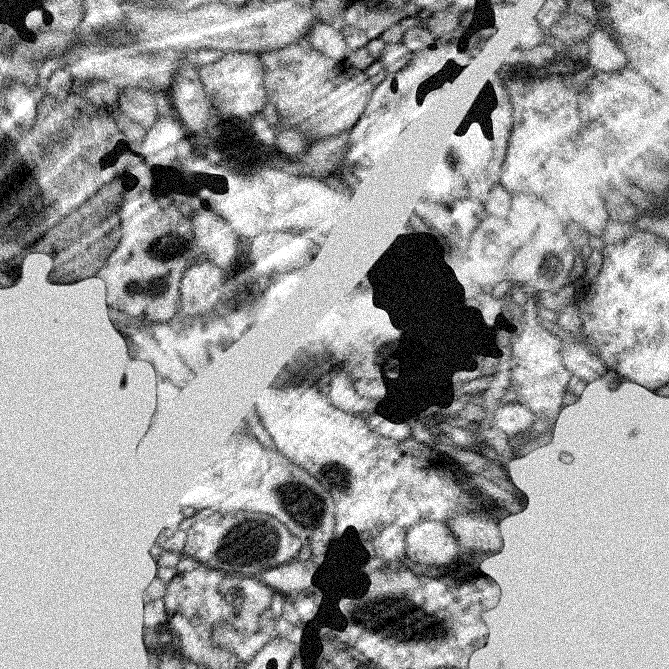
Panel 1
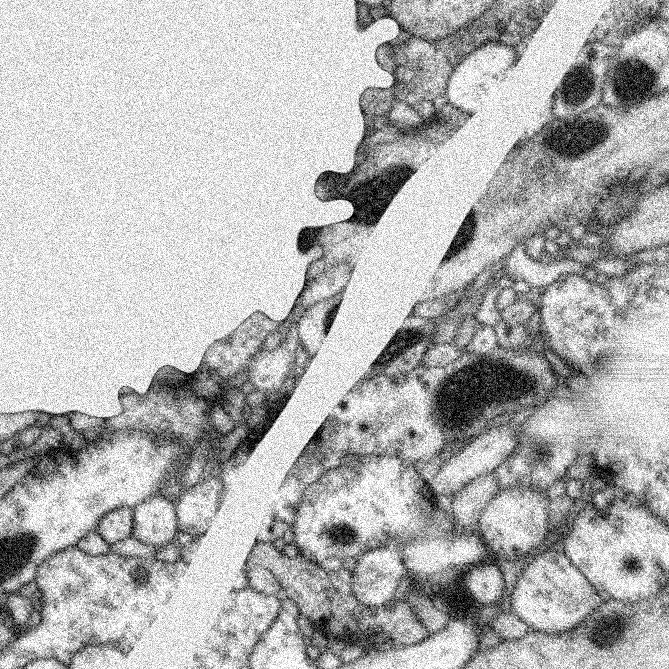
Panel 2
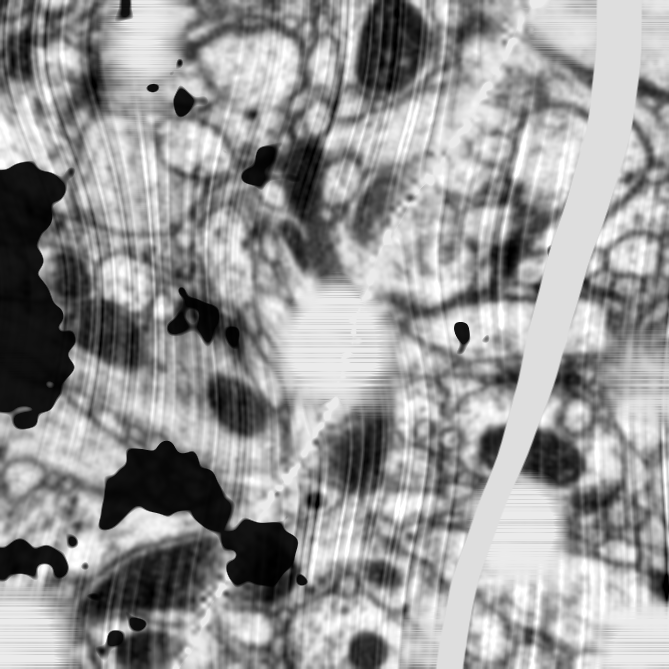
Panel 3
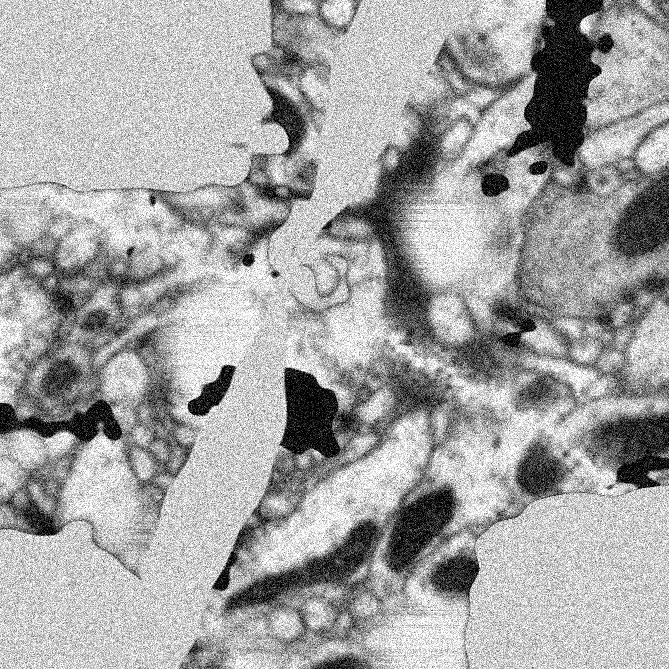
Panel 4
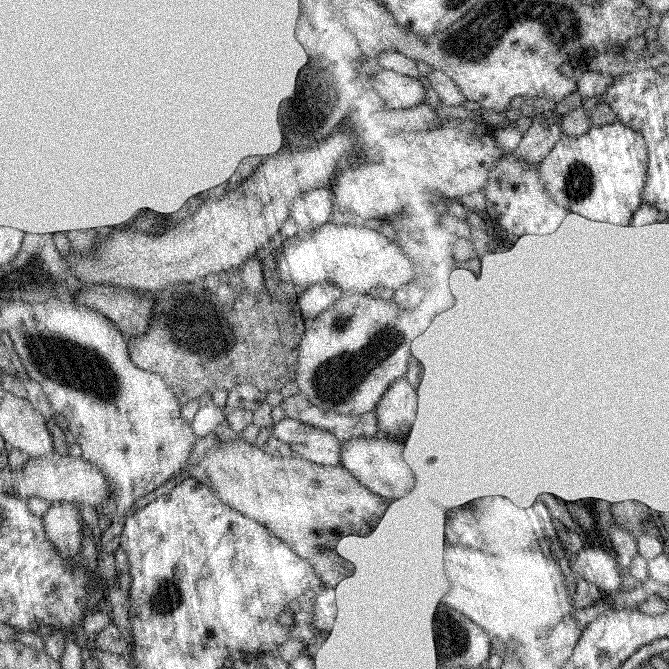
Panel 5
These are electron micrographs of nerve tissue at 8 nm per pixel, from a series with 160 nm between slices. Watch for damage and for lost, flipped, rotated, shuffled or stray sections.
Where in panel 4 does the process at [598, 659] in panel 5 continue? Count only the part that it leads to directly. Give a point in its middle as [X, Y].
[287, 625]

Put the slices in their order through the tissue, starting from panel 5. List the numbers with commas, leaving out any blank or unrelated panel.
5, 1, 4, 3, 2

